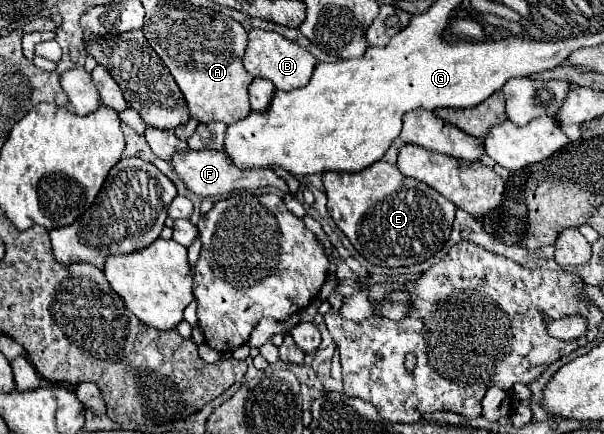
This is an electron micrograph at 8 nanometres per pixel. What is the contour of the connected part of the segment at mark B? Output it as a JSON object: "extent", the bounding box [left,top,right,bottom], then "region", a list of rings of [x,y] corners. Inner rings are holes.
{"extent":[244,29,318,91],"region":[[[252,29],[248,33],[248,49],[246,49],[246,57],[244,57],[246,71],[252,73],[254,77],[270,79],[278,91],[292,91],[292,89],[306,87],[316,63],[318,61],[314,59],[314,55],[308,49],[300,47],[298,43],[288,41],[286,37],[282,37],[274,31]]]}

